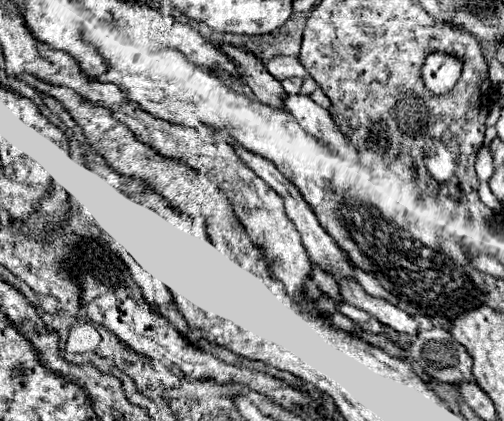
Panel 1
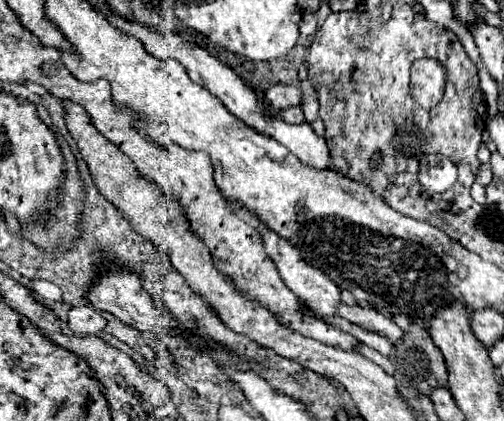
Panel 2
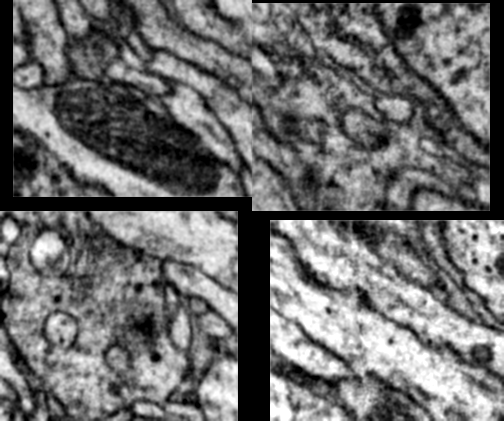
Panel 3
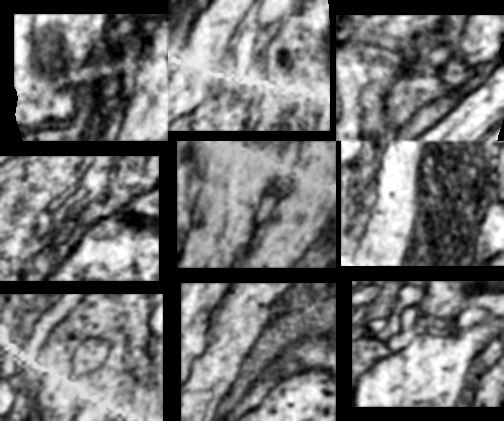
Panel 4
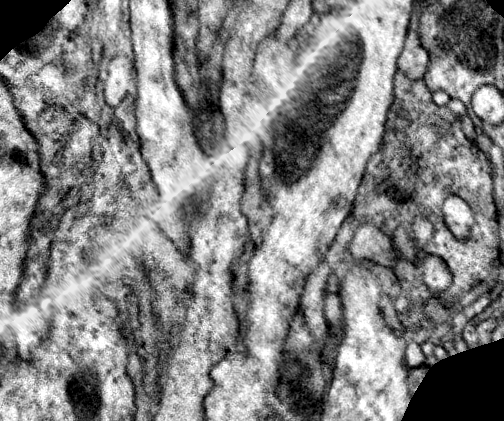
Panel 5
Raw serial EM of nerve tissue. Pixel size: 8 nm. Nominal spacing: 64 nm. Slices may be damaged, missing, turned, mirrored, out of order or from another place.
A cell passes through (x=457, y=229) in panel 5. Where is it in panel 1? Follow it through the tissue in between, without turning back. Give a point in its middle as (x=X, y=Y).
(x=441, y=73)

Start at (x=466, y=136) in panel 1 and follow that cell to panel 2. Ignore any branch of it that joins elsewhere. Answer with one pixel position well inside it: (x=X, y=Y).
(x=363, y=60)

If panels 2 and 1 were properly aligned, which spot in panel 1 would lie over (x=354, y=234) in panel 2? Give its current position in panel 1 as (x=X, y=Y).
(x=382, y=227)

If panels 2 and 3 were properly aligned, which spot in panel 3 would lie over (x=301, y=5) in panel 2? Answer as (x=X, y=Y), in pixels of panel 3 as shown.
(x=196, y=415)

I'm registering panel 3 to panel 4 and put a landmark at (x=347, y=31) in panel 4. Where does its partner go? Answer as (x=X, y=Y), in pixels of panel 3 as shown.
(x=111, y=47)

